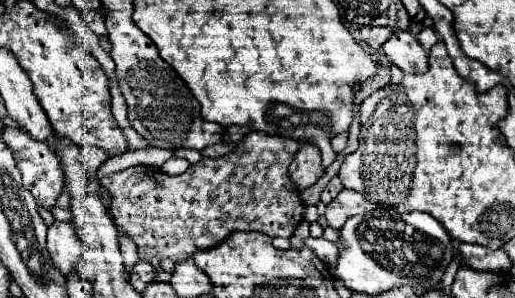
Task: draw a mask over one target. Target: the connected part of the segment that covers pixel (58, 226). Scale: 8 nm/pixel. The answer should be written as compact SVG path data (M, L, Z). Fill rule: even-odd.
M55 220L47 232L47 250L63 276L77 270L77 260L81 260L81 240L77 240L75 226L71 222Z

